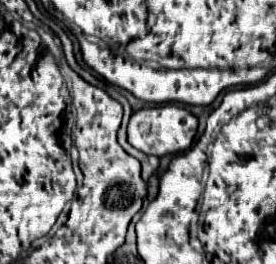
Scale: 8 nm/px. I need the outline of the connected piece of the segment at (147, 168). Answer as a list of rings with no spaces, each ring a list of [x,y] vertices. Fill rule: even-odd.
[[[122,139],[122,143],[120,143],[124,149],[126,149],[126,153],[130,153],[132,157],[136,157],[140,163],[142,163],[142,179],[144,181],[148,181],[148,177],[158,169],[158,157],[150,157],[150,155],[144,155],[144,153],[140,153],[138,149],[134,149],[126,139]]]

